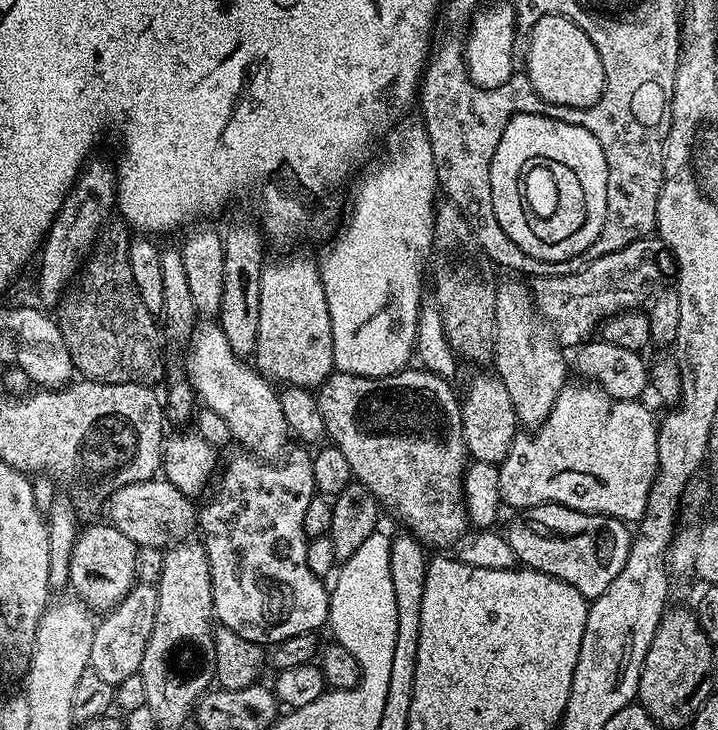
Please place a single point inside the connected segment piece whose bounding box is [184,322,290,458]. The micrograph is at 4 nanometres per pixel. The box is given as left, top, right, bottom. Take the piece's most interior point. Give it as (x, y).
(243, 398)

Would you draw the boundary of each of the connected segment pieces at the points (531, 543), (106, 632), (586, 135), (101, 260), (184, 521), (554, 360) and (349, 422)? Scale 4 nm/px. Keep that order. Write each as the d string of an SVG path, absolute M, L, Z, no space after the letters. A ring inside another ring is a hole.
M539 504L513 516L506 539L517 561L525 568L556 576L574 586L589 602L597 600L626 566L633 533L623 520L591 516L561 504Z
M137 583L126 598L122 598L122 602L97 623L94 646L90 646L90 667L104 681L115 686L122 682L122 678L139 673L142 654L146 654L146 642L150 642L150 630L154 630L154 614L158 614L156 585Z
M520 110L510 118L510 122L506 122L506 130L502 130L502 142L498 142L498 150L494 150L494 158L490 162L490 194L494 198L494 210L490 215L498 218L498 226L506 230L510 242L514 242L514 246L522 249L533 261L545 260L548 264L563 265L570 258L587 253L588 247L596 241L602 226L609 223L610 217L606 214L608 167L598 138L590 134L590 130L572 123L571 119L559 119ZM540 172L552 180L560 180L565 176L565 192L549 194L548 212L544 212L543 206L536 201Z
M112 218L100 229L88 258L76 277L64 291L64 299L55 309L54 316L60 325L60 337L70 350L73 369L83 379L103 384L159 385L164 376L164 352L160 349L162 328L157 317L142 303L138 286L134 286L134 273L130 271L130 229L123 219Z
M153 478L122 486L107 497L107 523L114 525L130 542L140 548L167 549L176 543L193 535L198 524L198 508L189 497L184 496L177 486L165 478Z
M501 283L497 287L494 318L496 319L496 341L494 342L492 358L495 375L500 377L506 386L506 390L510 393L510 402L514 402L517 421L523 427L524 424L528 427L525 429L535 430L548 417L558 394L563 390L566 381L569 379L568 364L564 361L563 356L565 353L562 351L551 327L546 323L544 317L537 312L531 291L525 285L523 288L520 284Z
M419 366L379 378L333 371L315 393L327 439L350 462L354 480L374 496L385 513L401 520L412 537L429 549L436 548L432 550L459 545L470 528L464 502L464 474L470 457L462 434L457 389L455 392L444 380L443 375L425 372Z

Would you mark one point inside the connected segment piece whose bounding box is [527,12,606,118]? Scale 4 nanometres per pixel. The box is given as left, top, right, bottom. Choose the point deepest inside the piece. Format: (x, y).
(579, 90)

